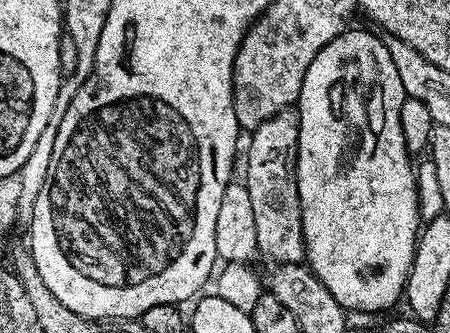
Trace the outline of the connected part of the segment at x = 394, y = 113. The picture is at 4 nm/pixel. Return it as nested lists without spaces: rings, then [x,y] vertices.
[[[351,27],[342,32],[316,58],[312,58],[312,66],[308,66],[308,74],[304,74],[304,82],[300,86],[297,110],[300,114],[300,142],[298,143],[298,189],[300,190],[300,210],[302,211],[302,229],[304,230],[304,246],[306,247],[305,263],[324,286],[328,286],[328,294],[340,302],[340,306],[354,312],[382,312],[394,303],[403,299],[406,290],[406,279],[412,266],[414,251],[420,235],[420,219],[418,214],[416,168],[410,161],[412,155],[406,149],[404,134],[401,130],[401,108],[407,99],[404,86],[400,82],[400,73],[396,71],[396,62],[392,62],[392,54],[388,54],[388,46],[381,35],[373,36],[362,28]]]

